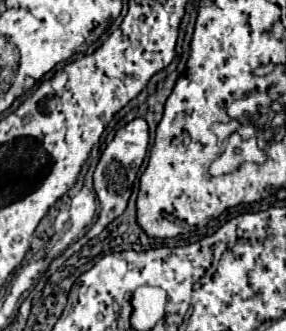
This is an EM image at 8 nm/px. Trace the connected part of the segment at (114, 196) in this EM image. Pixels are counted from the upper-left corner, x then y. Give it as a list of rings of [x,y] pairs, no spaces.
[[[133,119],[129,121],[125,127],[117,129],[113,141],[105,147],[105,151],[101,153],[101,159],[97,163],[97,169],[93,173],[93,189],[95,189],[95,195],[97,195],[97,201],[99,201],[99,217],[95,221],[95,225],[87,231],[84,237],[67,248],[59,257],[53,260],[48,270],[44,273],[43,277],[36,285],[36,289],[43,289],[49,277],[59,269],[64,262],[71,257],[77,251],[88,242],[91,238],[95,238],[115,219],[119,217],[125,207],[127,207],[127,199],[131,195],[131,189],[133,189],[133,181],[135,181],[135,175],[147,155],[147,147],[149,147],[149,129],[147,129],[147,123],[145,119]]]

